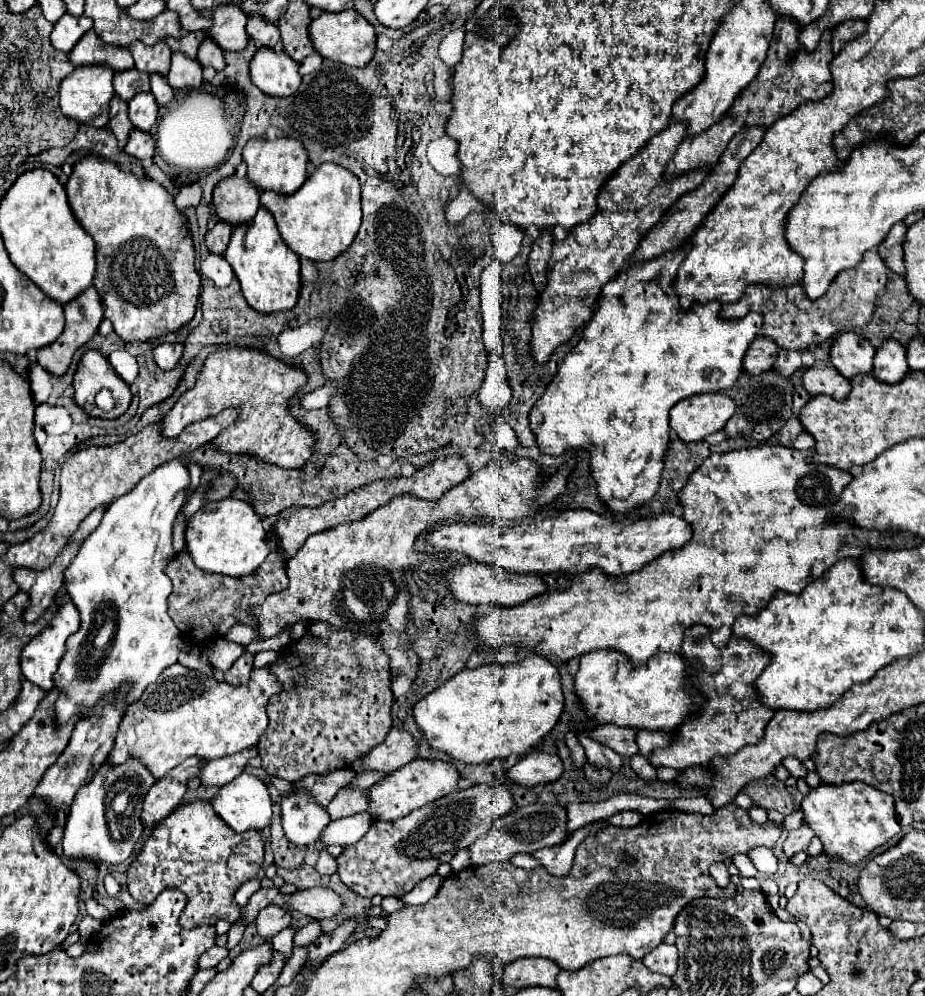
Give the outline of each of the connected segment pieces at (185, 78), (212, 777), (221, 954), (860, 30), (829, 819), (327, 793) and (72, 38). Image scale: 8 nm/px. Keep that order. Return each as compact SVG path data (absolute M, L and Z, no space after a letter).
M173 52L167 80L175 90L191 90L201 86L203 82L201 72L203 66L197 60L189 60L189 56L181 56L181 52Z
M245 748L245 752L237 752L237 756L223 756L221 760L209 760L209 764L205 764L199 780L201 780L201 784L223 786L223 784L231 782L233 778L237 778L245 770L247 762L255 756L257 756L257 748Z
M213 946L209 948L209 952L205 952L201 958L199 958L199 968L215 968L223 958L229 956L229 950L227 948L221 948L221 946Z
M847 20L832 30L831 47L834 55L842 49L842 44L862 35L866 30L866 20Z
M859 780L841 786L821 784L809 790L809 794L803 798L801 808L815 836L821 838L823 850L831 856L843 858L849 864L857 864L861 858L869 856L877 846L885 844L901 832L901 826L895 820L893 796Z
M343 768L343 770L337 770L337 772L329 772L329 774L305 776L303 780L295 782L295 786L297 788L307 788L319 804L327 806L331 802L331 798L337 794L337 790L347 786L353 780L353 776L355 774L351 772L351 768Z
M63 14L57 22L55 22L55 30L51 32L51 44L57 50L63 52L71 52L73 46L79 42L79 38L93 26L93 20L89 20L87 16L69 16Z

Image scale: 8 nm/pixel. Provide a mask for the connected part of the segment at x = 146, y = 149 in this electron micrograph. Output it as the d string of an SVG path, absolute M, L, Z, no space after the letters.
M133 128L133 132L129 134L129 142L125 146L125 152L139 158L139 160L147 160L153 158L153 150L155 150L155 140L149 132L141 132L137 128Z

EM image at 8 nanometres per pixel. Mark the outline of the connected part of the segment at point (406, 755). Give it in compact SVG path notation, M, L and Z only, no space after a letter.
M391 728L385 742L375 746L365 758L365 770L381 770L391 774L411 762L417 756L417 742L411 732L403 728Z

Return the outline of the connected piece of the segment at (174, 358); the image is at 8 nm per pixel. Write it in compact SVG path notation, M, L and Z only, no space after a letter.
M163 342L153 350L153 356L155 356L155 362L159 368L171 370L179 362L181 352L183 352L181 342Z

